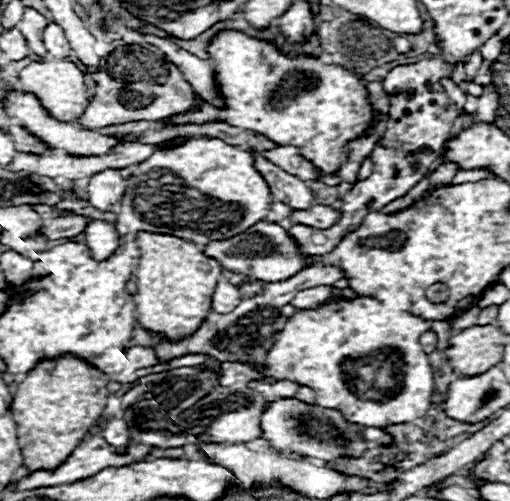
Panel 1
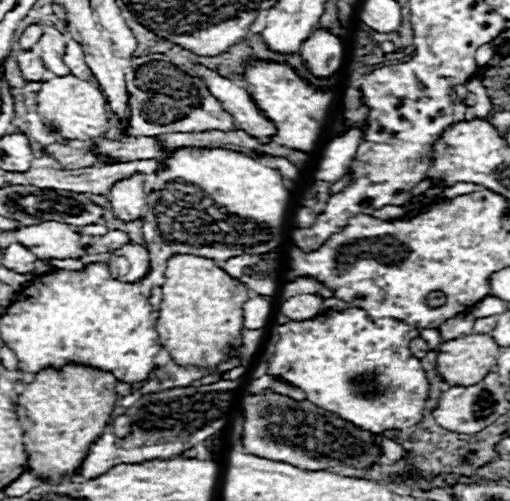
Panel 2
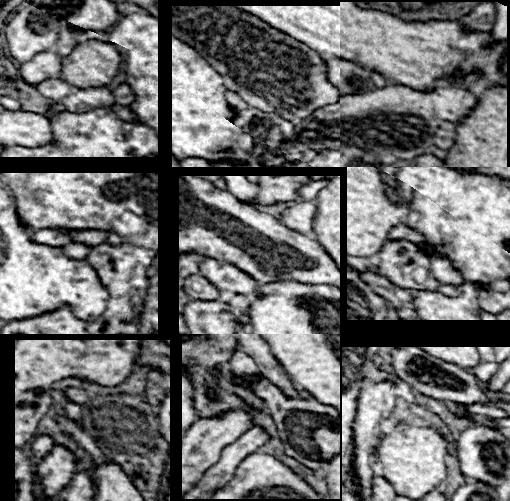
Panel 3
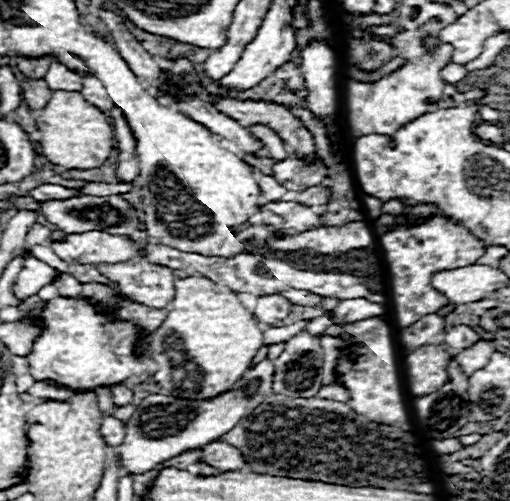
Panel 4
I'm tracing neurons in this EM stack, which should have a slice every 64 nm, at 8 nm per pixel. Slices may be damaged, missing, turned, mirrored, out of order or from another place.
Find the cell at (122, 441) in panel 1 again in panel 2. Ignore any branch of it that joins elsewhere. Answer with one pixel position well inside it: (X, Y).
(121, 427)

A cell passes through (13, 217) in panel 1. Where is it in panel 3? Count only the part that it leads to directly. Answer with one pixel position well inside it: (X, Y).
(459, 315)

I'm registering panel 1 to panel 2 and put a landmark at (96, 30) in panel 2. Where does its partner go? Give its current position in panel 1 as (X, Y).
(78, 17)

